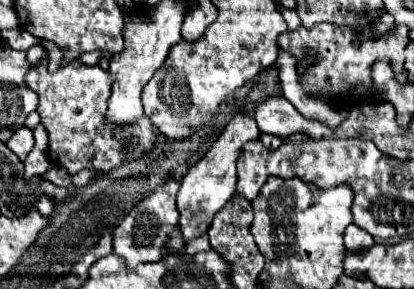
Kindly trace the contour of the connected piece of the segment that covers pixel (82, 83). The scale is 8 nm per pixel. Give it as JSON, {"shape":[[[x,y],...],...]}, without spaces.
{"shape":[[[33,47],[27,51],[27,57],[31,61],[31,67],[27,71],[27,85],[39,95],[39,107],[37,113],[41,115],[41,123],[49,133],[49,159],[53,163],[59,161],[71,175],[75,175],[81,169],[95,169],[95,171],[111,171],[117,167],[123,167],[125,163],[131,163],[135,159],[147,157],[149,151],[159,143],[161,131],[143,115],[133,125],[113,125],[105,121],[107,113],[107,101],[113,87],[113,75],[107,69],[101,69],[99,65],[87,67],[87,65],[73,65],[75,61],[59,67],[55,73],[47,71],[47,61],[43,61],[43,53],[47,53],[43,47]]]}

